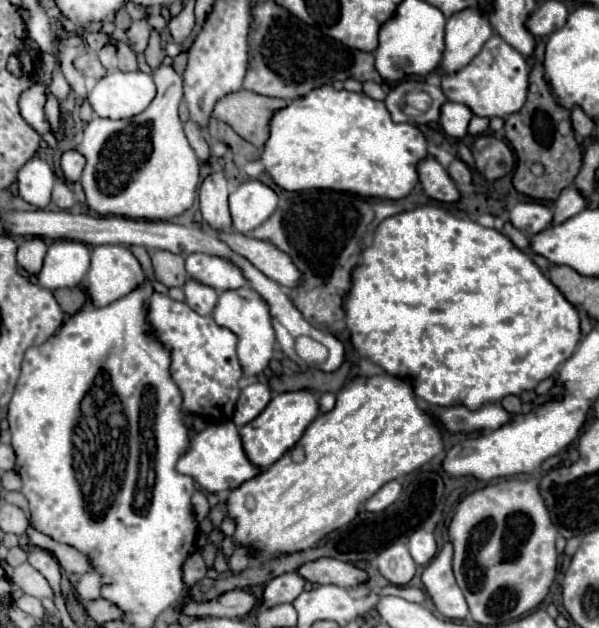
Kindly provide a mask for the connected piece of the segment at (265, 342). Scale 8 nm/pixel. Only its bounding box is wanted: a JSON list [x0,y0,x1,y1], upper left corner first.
[213,287,275,377]

